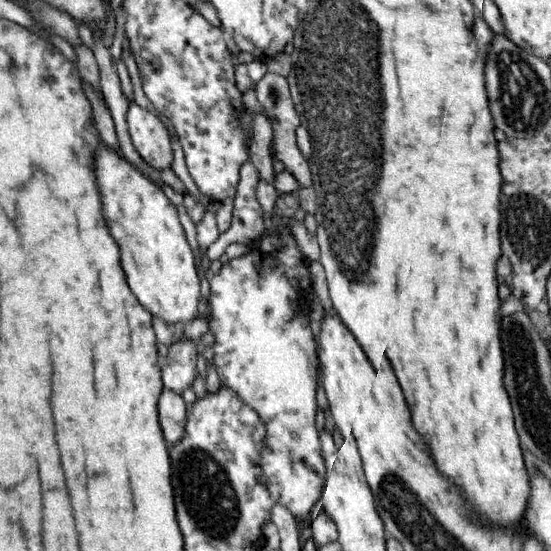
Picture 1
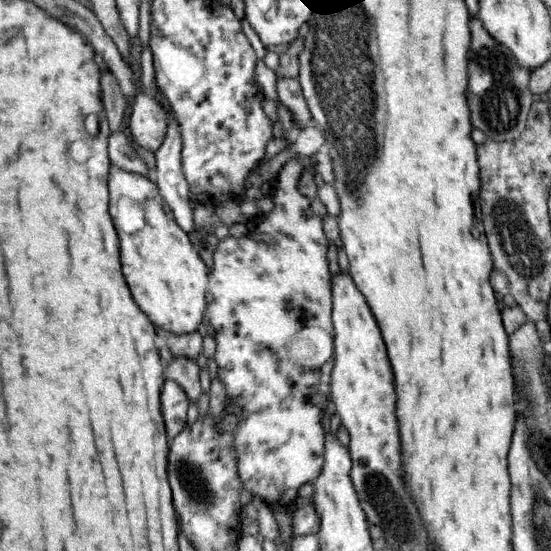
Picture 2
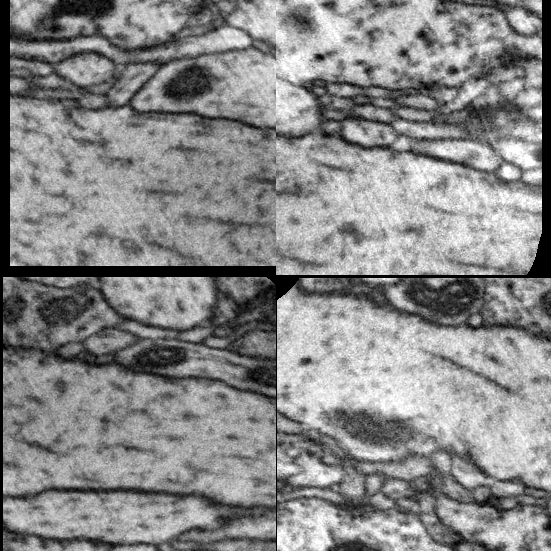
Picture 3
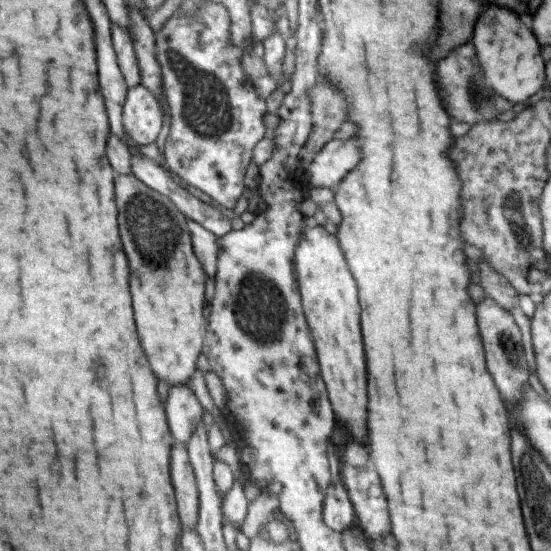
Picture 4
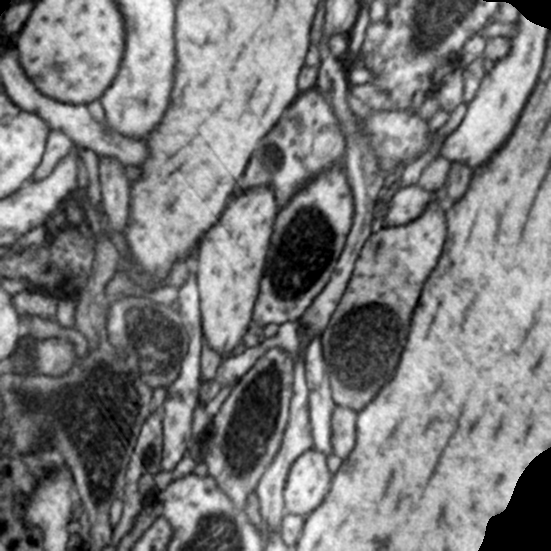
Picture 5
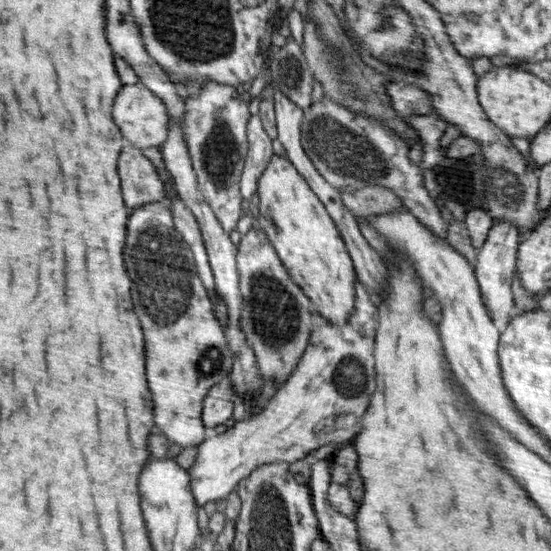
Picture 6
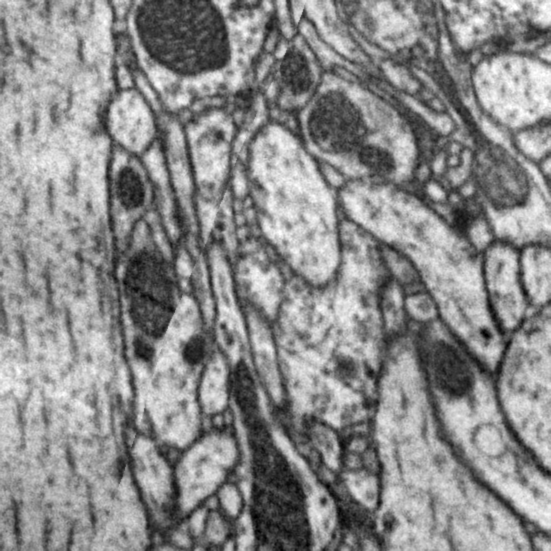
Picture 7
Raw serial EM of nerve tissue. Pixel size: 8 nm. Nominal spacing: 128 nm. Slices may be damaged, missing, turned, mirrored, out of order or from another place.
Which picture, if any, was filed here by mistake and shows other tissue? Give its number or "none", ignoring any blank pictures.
none

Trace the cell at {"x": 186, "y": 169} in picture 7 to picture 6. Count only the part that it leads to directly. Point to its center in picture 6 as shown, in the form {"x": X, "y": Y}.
{"x": 127, "y": 42}

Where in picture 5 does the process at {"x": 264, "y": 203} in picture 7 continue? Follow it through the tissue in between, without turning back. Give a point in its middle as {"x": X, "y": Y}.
{"x": 229, "y": 272}

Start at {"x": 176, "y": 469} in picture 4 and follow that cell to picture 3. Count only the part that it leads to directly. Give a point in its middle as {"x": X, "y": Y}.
{"x": 479, "y": 154}

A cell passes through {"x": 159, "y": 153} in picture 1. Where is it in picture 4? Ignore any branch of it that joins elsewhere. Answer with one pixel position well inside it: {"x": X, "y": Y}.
{"x": 143, "y": 113}

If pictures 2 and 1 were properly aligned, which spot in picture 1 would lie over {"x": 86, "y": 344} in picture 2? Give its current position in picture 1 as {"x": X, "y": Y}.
{"x": 87, "y": 348}

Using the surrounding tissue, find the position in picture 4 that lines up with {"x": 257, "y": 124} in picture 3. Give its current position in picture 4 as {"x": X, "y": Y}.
{"x": 136, "y": 293}

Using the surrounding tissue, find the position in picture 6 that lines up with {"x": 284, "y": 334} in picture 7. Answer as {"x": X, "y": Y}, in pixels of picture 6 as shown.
{"x": 295, "y": 345}

